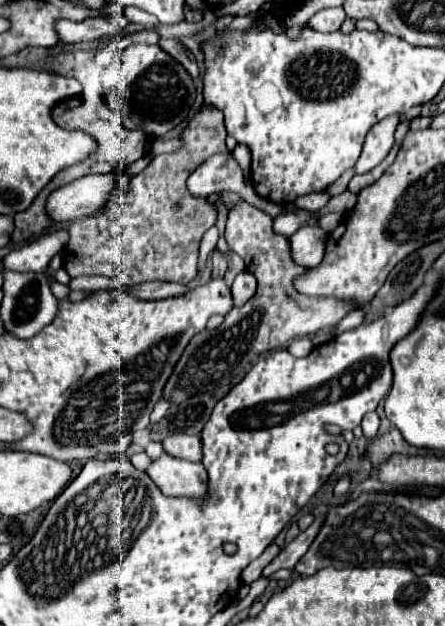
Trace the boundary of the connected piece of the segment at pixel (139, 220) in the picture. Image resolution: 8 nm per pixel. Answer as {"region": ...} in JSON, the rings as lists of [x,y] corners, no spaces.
{"region":[[[202,108],[180,134],[184,140],[184,148],[174,154],[156,156],[140,174],[132,178],[130,192],[114,192],[110,202],[104,210],[94,216],[74,220],[70,224],[70,242],[66,244],[64,268],[66,272],[76,276],[110,276],[120,280],[124,286],[150,282],[150,280],[164,280],[164,282],[178,282],[188,284],[196,276],[196,262],[198,262],[198,246],[204,232],[216,222],[216,208],[208,204],[204,198],[194,198],[186,190],[186,178],[214,154],[226,152],[226,128],[222,122],[222,112],[216,108]]]}

